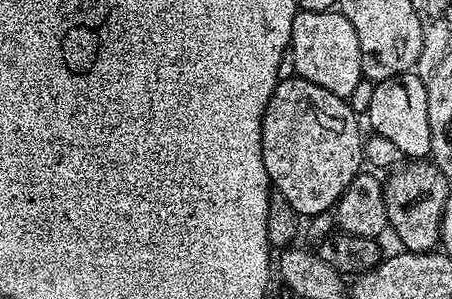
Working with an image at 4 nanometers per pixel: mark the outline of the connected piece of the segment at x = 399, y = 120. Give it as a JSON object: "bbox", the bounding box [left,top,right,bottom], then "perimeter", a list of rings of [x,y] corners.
{"bbox":[367,73,431,161],"perimeter":[[[406,73],[404,75],[396,75],[390,79],[385,79],[383,82],[374,86],[371,93],[371,105],[367,112],[367,120],[373,128],[372,134],[382,135],[401,149],[410,160],[421,161],[426,158],[431,152],[431,125],[427,117],[427,89],[423,89],[423,81],[416,73]]]}

